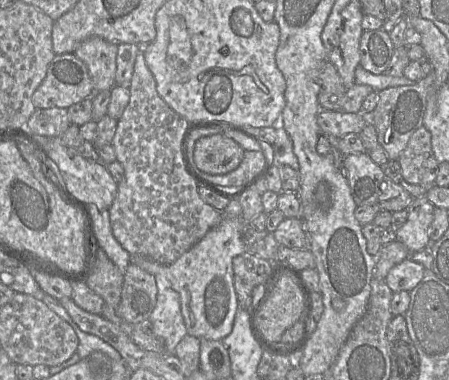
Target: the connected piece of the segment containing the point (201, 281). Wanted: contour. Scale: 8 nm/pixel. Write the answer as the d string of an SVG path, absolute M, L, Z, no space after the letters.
M223 215L222 221L217 226L170 265L160 264L142 256L131 256L130 263L134 263L154 276L162 274L170 281L172 288L179 293L181 313L189 335L199 339L222 340L231 333L236 311L239 307L234 288L232 260L245 252L242 240L245 224L247 223L243 221L242 217L224 217Z

